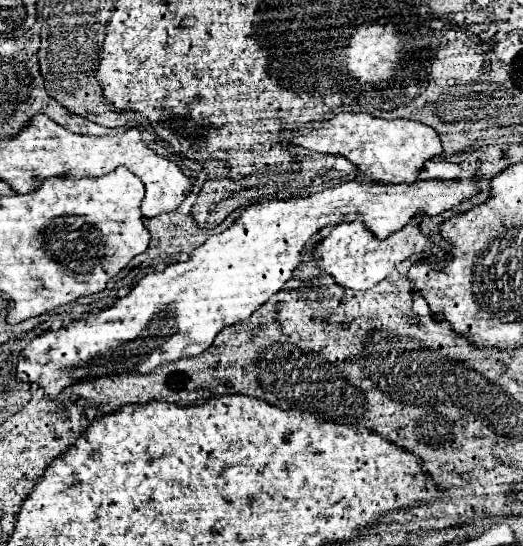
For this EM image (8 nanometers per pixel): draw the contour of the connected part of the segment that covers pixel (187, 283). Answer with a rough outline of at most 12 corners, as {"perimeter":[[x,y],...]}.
{"perimeter":[[345,181],[247,207],[185,263],[35,337],[55,397],[199,355],[249,319],[327,225],[377,239],[475,181]]}

